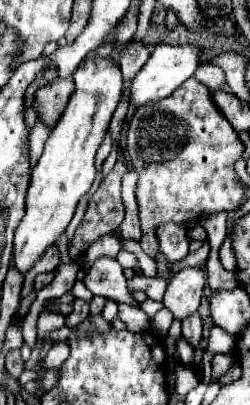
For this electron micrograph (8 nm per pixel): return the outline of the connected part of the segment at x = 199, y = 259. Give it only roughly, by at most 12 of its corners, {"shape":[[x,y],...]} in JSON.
{"shape":[[204,240],[200,250],[190,252],[182,262],[172,264],[178,272],[184,266],[204,266],[210,244]]}

